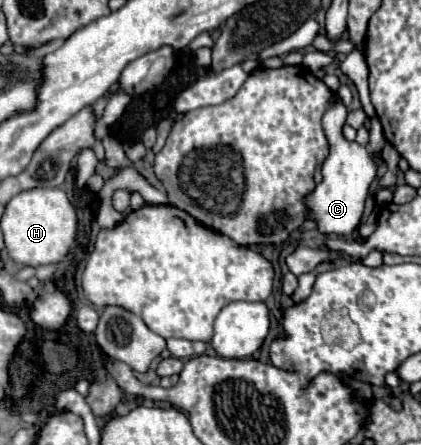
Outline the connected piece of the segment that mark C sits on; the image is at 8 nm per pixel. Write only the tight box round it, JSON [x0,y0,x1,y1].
[305,104,385,236]

